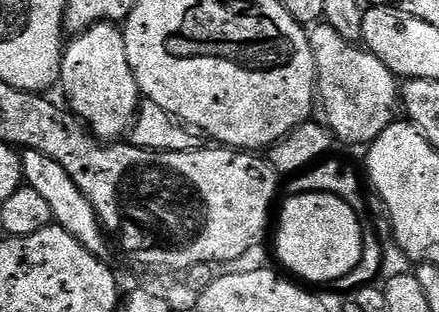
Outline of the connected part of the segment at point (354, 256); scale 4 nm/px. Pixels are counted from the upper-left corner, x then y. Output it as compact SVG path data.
M296 193L288 198L283 206L278 206L277 224L273 229L275 253L280 263L288 269L286 272L296 273L291 274L296 278L304 277L299 278L304 282L333 283L341 279L341 275L349 275L349 271L361 263L365 228L353 207L349 207L345 199L337 199L337 195L328 193Z

